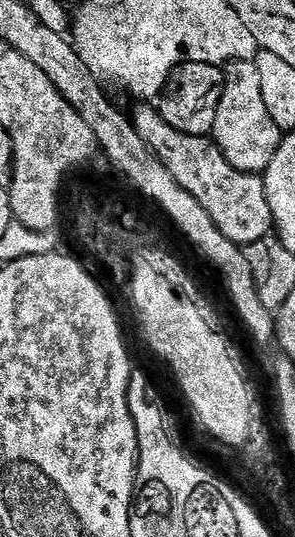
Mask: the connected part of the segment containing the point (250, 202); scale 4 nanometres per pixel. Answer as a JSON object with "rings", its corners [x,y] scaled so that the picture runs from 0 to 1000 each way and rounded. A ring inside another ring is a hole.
{"rings":[[[478,192],[468,196],[478,197],[454,210],[444,210],[458,244],[471,244],[485,266],[498,266],[498,274],[546,298],[553,311],[566,311],[566,318],[580,318],[593,341],[607,341],[607,348],[647,361],[675,378],[675,385],[688,385],[702,393],[702,400],[715,400],[729,423],[742,423],[742,430],[756,430],[756,438],[769,438],[769,445],[827,460],[915,439],[929,432],[919,378],[905,378],[895,328],[827,322],[783,311],[783,304],[769,304],[769,296],[756,296],[742,274],[725,270],[705,253],[664,255],[593,244],[549,222],[542,209],[522,197],[519,203],[505,197],[515,194]]]}

